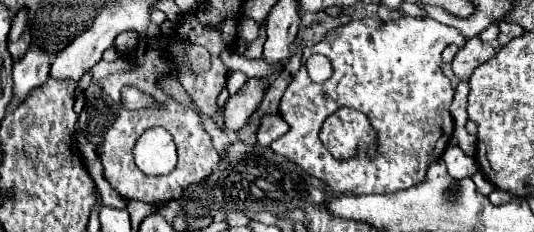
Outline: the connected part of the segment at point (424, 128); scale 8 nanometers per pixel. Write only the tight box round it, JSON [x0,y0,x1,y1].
[270,16,466,196]

